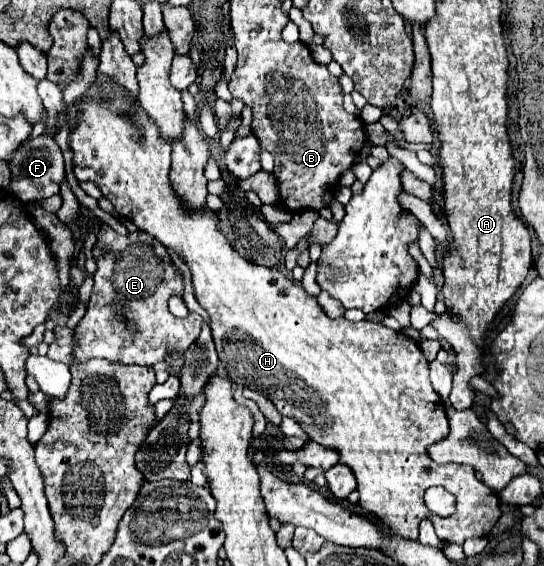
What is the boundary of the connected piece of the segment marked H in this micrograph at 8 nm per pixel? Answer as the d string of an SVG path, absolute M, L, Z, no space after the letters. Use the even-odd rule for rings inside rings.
M113 78L101 84L95 80L85 92L69 146L73 150L77 180L93 182L113 204L115 212L161 240L163 246L191 270L195 298L209 312L209 326L219 362L227 376L233 382L271 398L275 408L283 416L293 418L313 442L339 450L339 462L347 464L357 478L363 514L375 514L385 526L409 540L417 538L419 522L423 518L429 518L437 536L451 544L463 544L467 538L479 538L491 532L501 516L497 492L477 480L471 466L457 466L455 462L437 464L427 454L431 444L441 442L449 434L449 422L445 404L429 382L427 358L415 340L381 322L349 322L343 316L329 318L317 298L311 298L301 284L291 282L281 270L255 266L241 258L219 230L219 216L215 210L205 206L201 210L189 210L179 194L175 194L169 182L171 144L163 142L159 126L145 116L139 102L129 96L127 90L121 90ZM437 484L457 498L457 510L449 518L431 514L423 502L425 490Z

